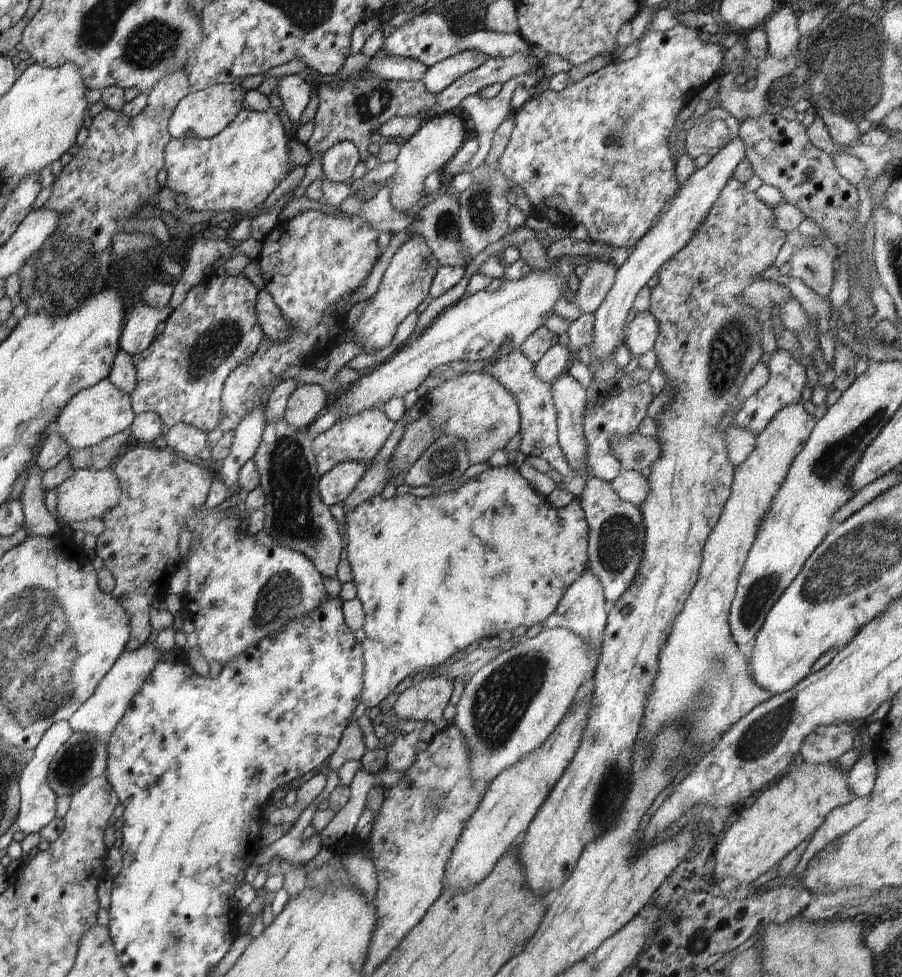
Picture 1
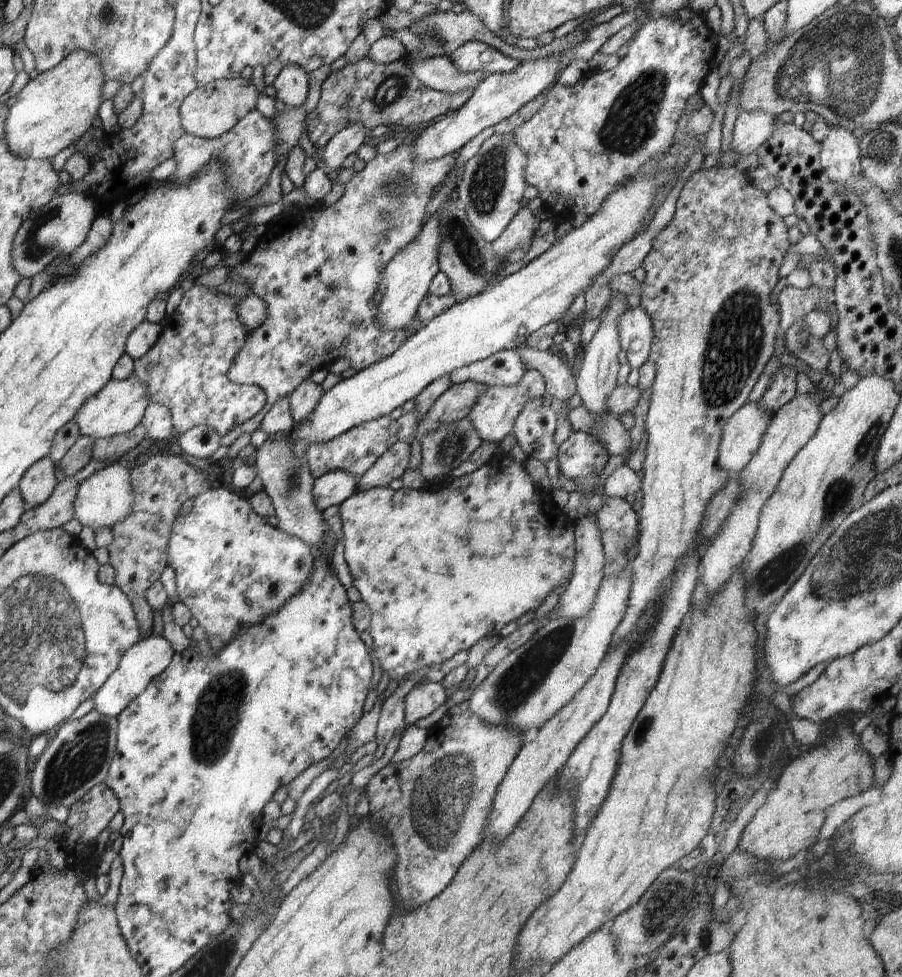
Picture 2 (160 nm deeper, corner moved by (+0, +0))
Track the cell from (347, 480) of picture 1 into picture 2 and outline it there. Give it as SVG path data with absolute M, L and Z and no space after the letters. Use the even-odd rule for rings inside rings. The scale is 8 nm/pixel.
M508 454L498 455L476 471L454 479L450 484L434 492L428 489L412 490L406 487L393 490L389 486L356 492L357 485L357 478L347 472L335 470L315 479L311 493L314 504L321 511L333 504L340 506L346 568L350 571L354 588L358 589L363 601L371 608L371 625L368 631L373 640L372 658L377 674L383 671L388 672L390 682L394 678L397 678L399 682L405 674L420 670L424 666L439 667L457 652L469 651L480 638L497 634L506 624L512 620L518 620L525 612L537 610L546 596L573 573L576 554L573 521L566 518L549 492L535 485L524 468L524 463L514 461Z

